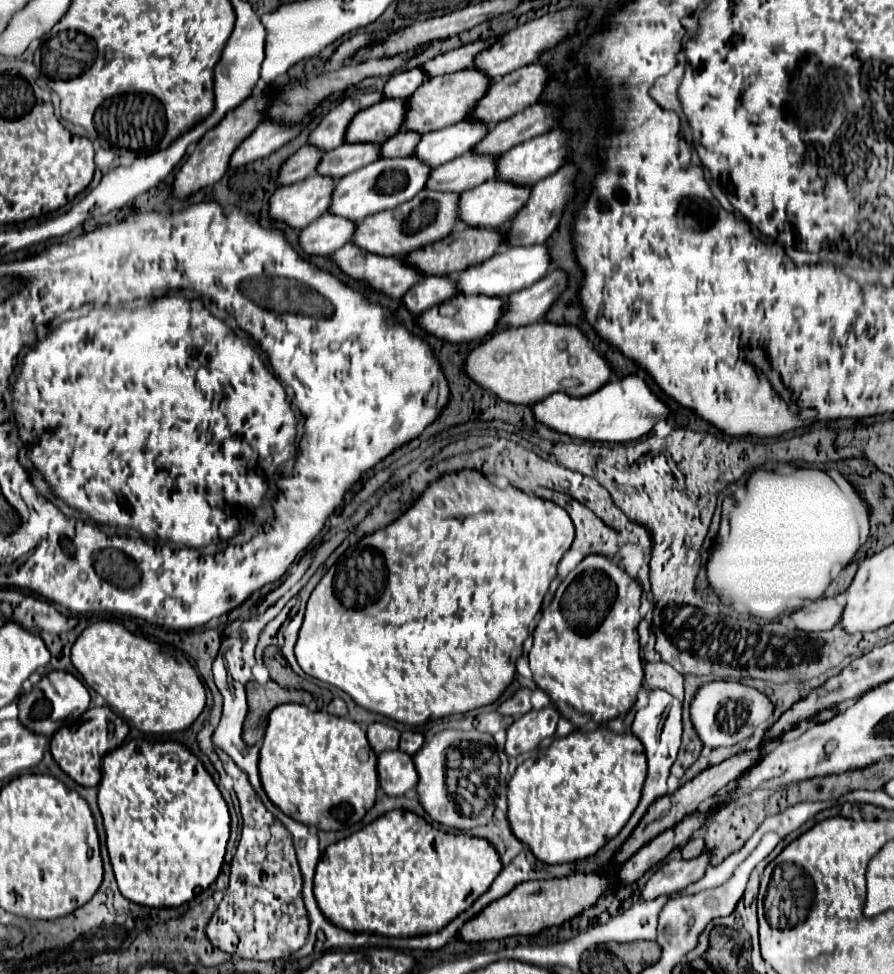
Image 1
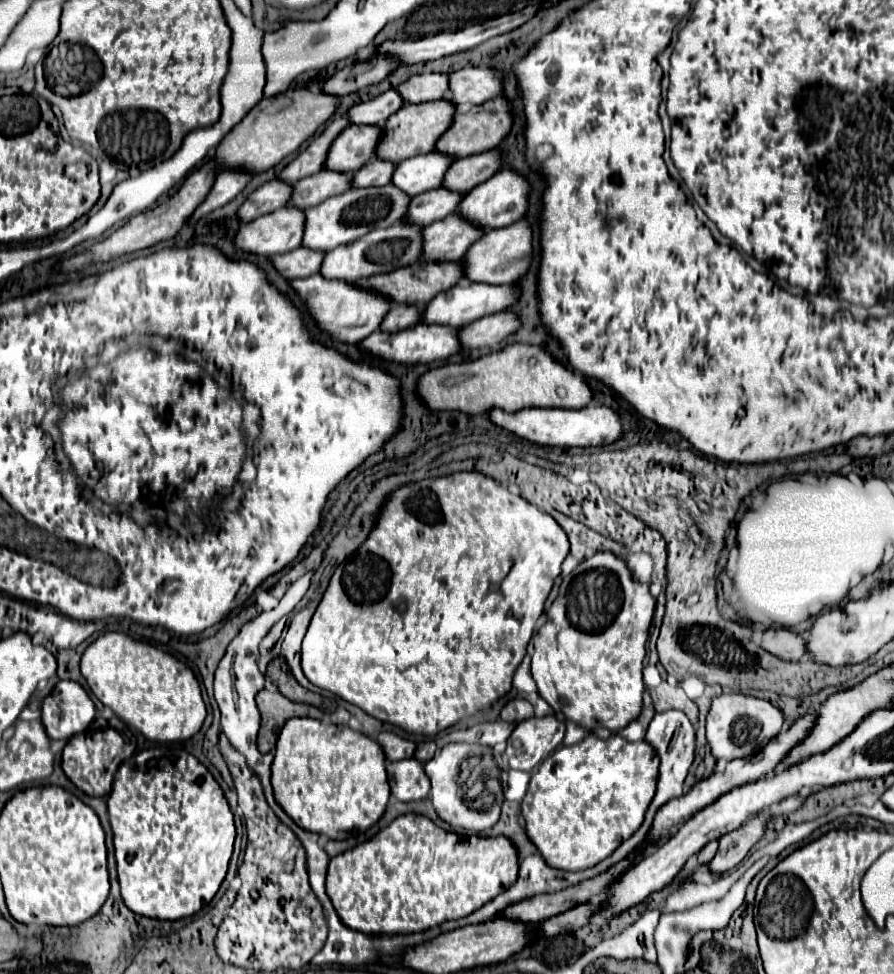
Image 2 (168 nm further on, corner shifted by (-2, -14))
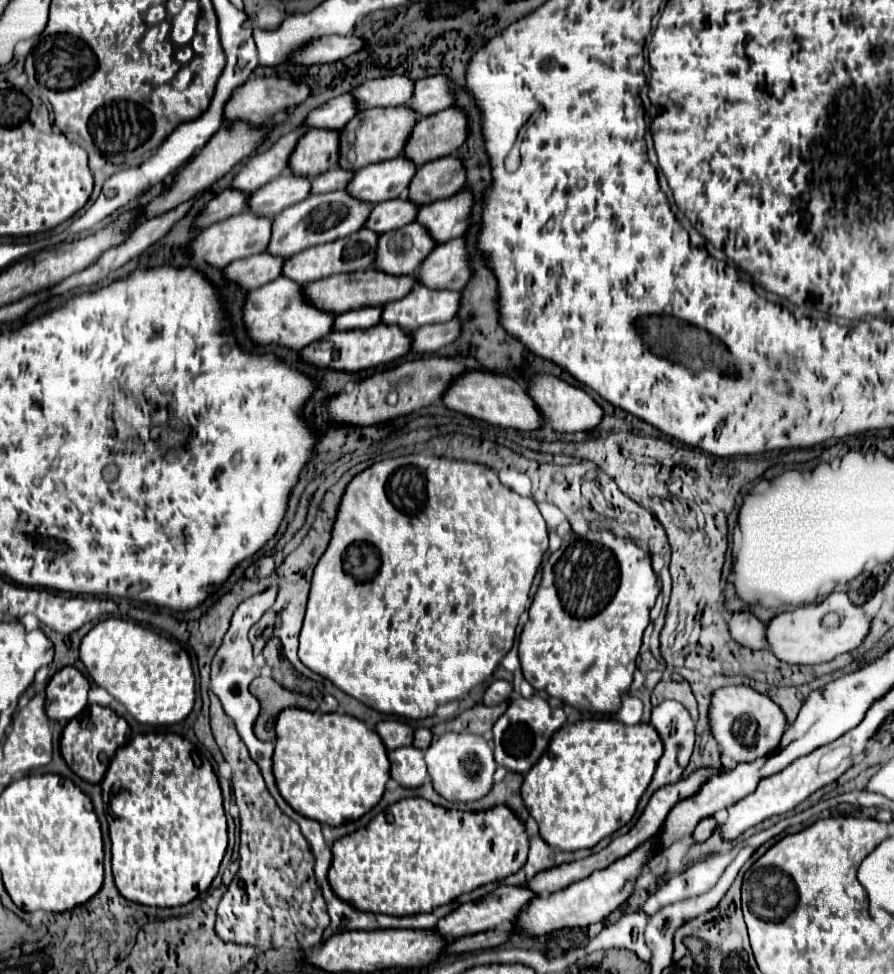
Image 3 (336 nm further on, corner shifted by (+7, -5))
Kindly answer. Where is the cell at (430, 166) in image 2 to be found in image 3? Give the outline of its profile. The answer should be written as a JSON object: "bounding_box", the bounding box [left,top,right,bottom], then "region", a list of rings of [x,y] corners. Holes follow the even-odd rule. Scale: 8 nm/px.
{"bounding_box":[346,155,416,205],"region":[[[400,155],[390,161],[374,163],[356,171],[350,183],[346,185],[346,193],[358,201],[378,205],[382,201],[402,197],[414,173],[416,165],[410,165],[410,161]]]}

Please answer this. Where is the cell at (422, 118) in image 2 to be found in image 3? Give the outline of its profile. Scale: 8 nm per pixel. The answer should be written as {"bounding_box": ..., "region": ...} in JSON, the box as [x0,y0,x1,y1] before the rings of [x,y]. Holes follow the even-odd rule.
{"bounding_box":[338,107,414,171],"region":[[[390,107],[390,109],[368,109],[366,113],[354,115],[348,125],[340,131],[340,149],[338,149],[338,167],[346,171],[358,171],[366,165],[394,159],[402,153],[406,137],[414,127],[414,113],[408,107]]]}

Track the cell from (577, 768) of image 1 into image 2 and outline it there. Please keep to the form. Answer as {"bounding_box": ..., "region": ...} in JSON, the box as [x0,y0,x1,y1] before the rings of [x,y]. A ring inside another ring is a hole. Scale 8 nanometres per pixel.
{"bounding_box":[521,734,659,872],"region":[[[589,734],[579,744],[561,746],[531,774],[529,790],[521,802],[521,816],[525,818],[525,832],[529,840],[537,846],[543,860],[557,870],[575,872],[599,864],[641,826],[647,806],[655,796],[657,768],[659,758],[645,740],[627,742],[619,734],[613,734],[607,740]]]}

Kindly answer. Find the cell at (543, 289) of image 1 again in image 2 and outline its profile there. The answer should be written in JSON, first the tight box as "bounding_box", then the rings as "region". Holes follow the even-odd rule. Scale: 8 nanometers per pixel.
{"bounding_box":[461,310,523,348],"region":[[[505,310],[499,314],[483,316],[469,326],[461,328],[461,344],[465,348],[495,348],[499,346],[507,336],[519,332],[523,326],[521,318],[513,310]]]}

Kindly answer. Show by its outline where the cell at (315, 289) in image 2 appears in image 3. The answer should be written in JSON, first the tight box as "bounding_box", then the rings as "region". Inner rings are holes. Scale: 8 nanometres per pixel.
{"bounding_box":[242,277,334,349],"region":[[[278,277],[272,283],[264,285],[262,289],[256,289],[248,295],[242,313],[244,313],[244,327],[246,333],[250,335],[252,343],[266,347],[266,345],[280,345],[280,347],[288,347],[288,349],[302,349],[322,337],[326,337],[332,331],[332,323],[334,323],[334,315],[332,313],[322,313],[318,309],[314,309],[312,305],[306,305],[306,301],[302,301],[302,295],[298,293],[298,283],[286,279],[286,277]]]}

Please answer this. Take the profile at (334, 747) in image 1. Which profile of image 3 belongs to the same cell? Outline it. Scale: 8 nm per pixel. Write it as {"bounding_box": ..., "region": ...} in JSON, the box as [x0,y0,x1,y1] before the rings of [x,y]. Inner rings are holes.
{"bounding_box":[274,707,390,827],"region":[[[288,707],[280,713],[276,721],[276,735],[278,735],[274,749],[276,785],[282,797],[292,805],[292,809],[298,809],[298,813],[302,813],[304,817],[338,827],[346,821],[360,819],[382,799],[386,781],[390,779],[390,761],[378,733],[368,729],[360,719],[340,713],[322,713],[322,711]]]}

